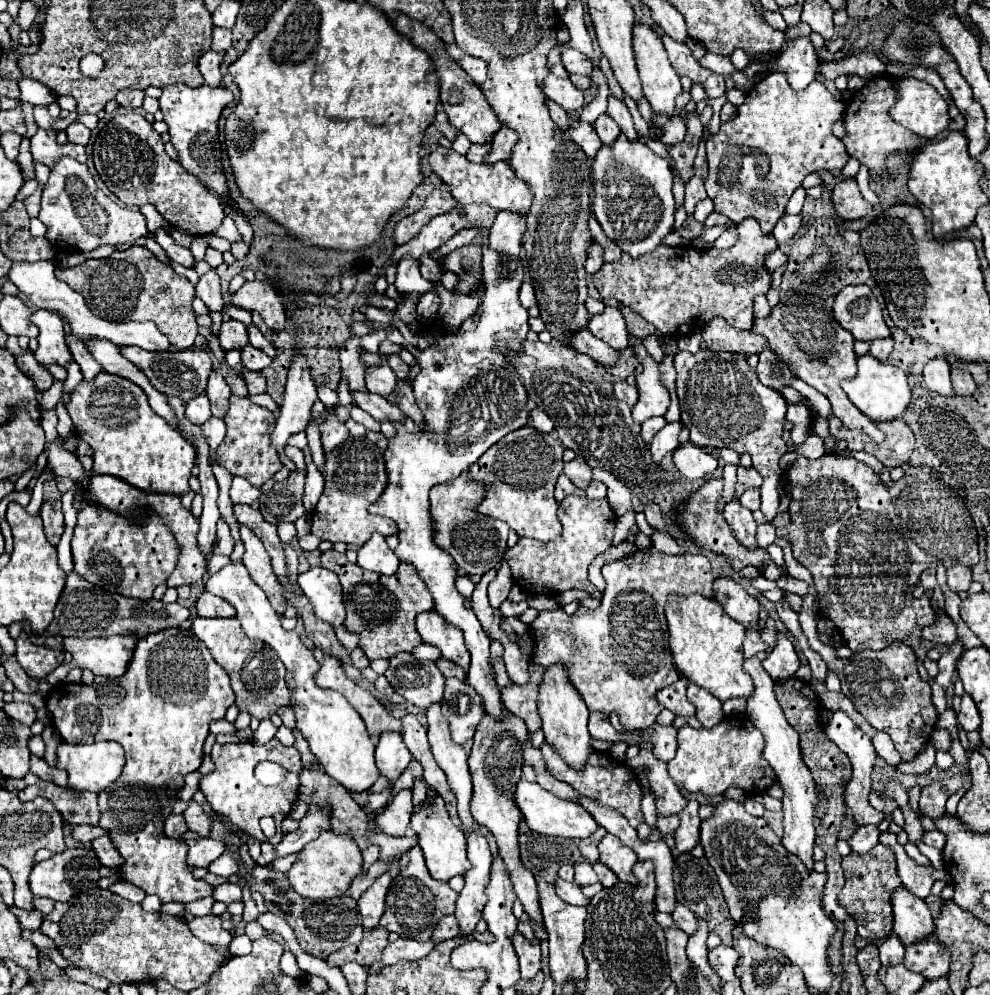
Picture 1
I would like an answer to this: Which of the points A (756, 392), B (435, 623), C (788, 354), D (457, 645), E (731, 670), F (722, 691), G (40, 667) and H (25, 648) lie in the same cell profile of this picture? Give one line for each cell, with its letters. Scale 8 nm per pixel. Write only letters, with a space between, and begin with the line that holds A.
A
B D
C
E F
G H

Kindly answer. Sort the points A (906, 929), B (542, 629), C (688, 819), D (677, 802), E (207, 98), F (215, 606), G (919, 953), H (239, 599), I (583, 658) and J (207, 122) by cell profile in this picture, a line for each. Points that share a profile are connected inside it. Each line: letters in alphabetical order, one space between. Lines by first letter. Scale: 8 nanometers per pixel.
A
B I
C
D
E J
F
G
H

